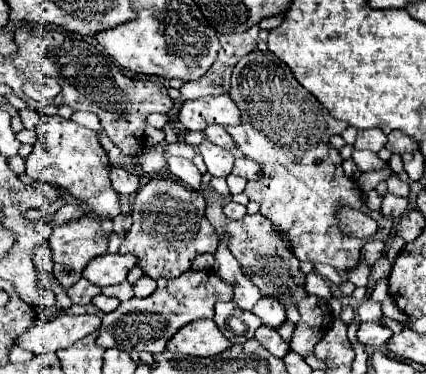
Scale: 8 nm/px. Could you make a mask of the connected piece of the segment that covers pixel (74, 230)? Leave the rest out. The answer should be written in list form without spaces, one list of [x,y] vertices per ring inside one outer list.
[[[83,216],[79,220],[71,220],[67,224],[53,228],[53,234],[47,238],[47,244],[53,256],[55,278],[63,286],[63,290],[73,286],[73,282],[81,280],[81,272],[89,264],[89,260],[107,252],[107,242],[109,242],[109,232],[103,232],[99,220],[93,216]]]

